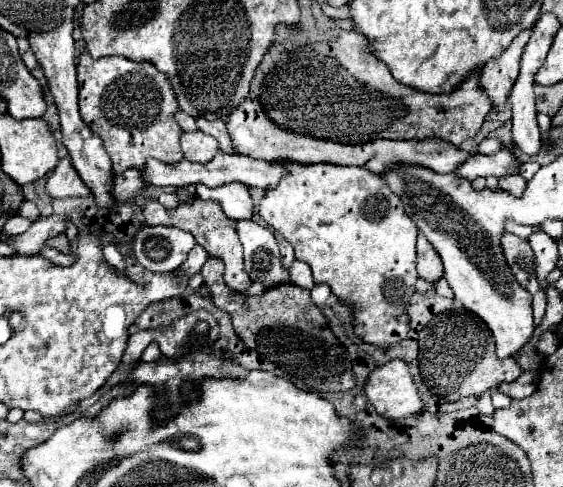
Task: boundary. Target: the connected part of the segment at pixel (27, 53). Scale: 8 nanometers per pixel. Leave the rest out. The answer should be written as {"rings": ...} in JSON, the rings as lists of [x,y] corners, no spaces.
{"rings":[[[24,38],[18,40],[18,46],[20,46],[20,58],[22,58],[22,62],[24,62],[26,68],[32,72],[32,70],[38,66],[38,60],[36,60],[34,52],[30,50],[30,46],[28,46],[28,42],[26,42]]]}

